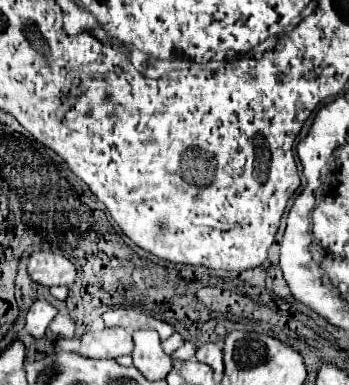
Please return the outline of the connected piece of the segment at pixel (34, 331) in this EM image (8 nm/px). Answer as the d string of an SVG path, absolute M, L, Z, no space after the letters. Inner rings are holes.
M36 300L28 314L26 314L26 330L34 336L34 338L42 338L48 324L52 322L52 318L58 314L58 308L52 306L46 300Z

